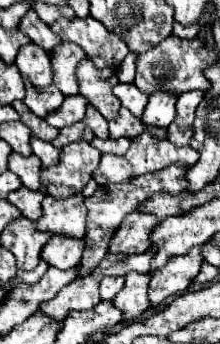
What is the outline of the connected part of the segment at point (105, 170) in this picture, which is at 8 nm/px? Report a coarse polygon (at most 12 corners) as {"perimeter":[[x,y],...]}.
{"perimeter":[[150,131],[134,137],[124,155],[102,155],[92,179],[126,183],[172,163],[198,161]]}

